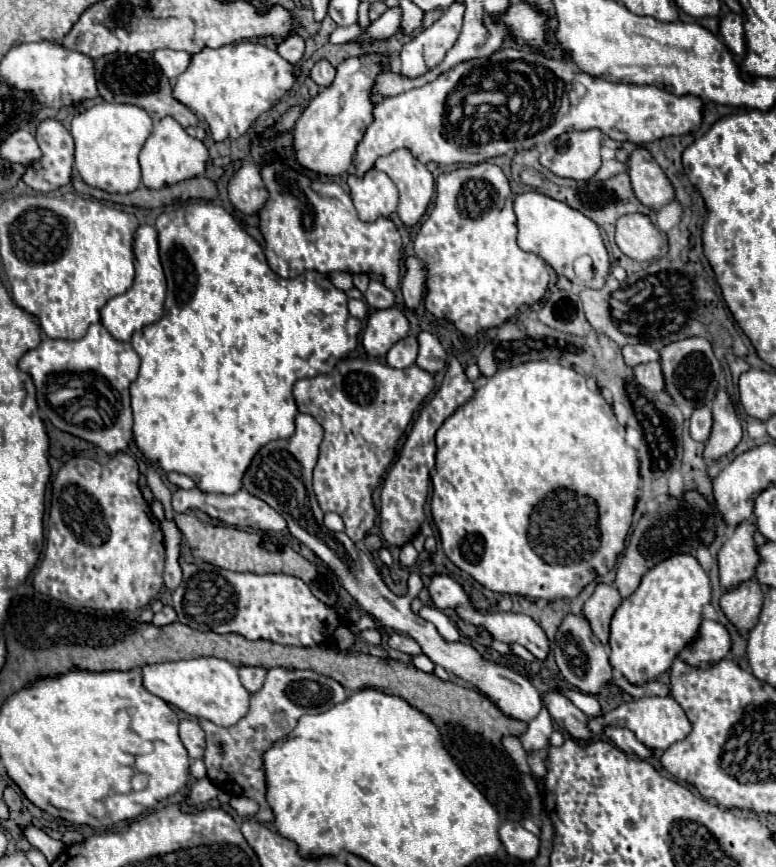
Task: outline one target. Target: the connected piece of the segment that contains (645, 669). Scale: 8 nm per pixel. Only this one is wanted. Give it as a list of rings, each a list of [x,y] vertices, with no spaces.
[[[677,553],[667,557],[665,561],[661,561],[643,575],[637,591],[631,597],[623,599],[623,603],[615,611],[611,619],[611,637],[609,637],[611,665],[617,671],[621,671],[627,677],[627,681],[637,685],[657,679],[661,673],[665,673],[671,667],[681,647],[693,641],[701,623],[701,609],[709,601],[711,601],[711,581],[703,565],[689,553]]]

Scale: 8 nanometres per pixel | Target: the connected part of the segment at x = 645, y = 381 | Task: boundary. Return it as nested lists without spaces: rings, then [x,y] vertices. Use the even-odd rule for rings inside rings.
[[[639,363],[633,367],[635,381],[649,391],[663,391],[661,365],[659,363]]]

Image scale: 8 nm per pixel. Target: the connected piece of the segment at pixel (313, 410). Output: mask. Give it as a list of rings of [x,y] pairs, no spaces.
[[[351,357],[337,363],[329,375],[299,379],[295,383],[293,395],[299,413],[315,417],[325,429],[319,461],[313,471],[313,491],[325,513],[335,511],[343,517],[345,533],[355,543],[363,541],[375,525],[373,491],[391,467],[407,425],[433,387],[433,375],[417,365],[399,371],[365,357]]]

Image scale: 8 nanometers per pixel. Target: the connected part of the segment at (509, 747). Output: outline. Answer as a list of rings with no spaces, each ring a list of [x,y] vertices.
[[[509,735],[509,737],[503,737],[502,744],[503,747],[505,747],[505,751],[509,753],[509,757],[513,759],[513,763],[515,763],[515,767],[517,767],[517,771],[519,771],[521,775],[527,775],[531,769],[529,769],[527,753],[525,753],[525,749],[523,749],[521,741],[519,741],[517,737]]]

